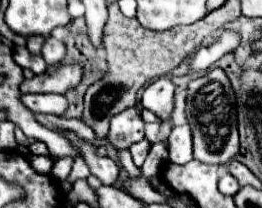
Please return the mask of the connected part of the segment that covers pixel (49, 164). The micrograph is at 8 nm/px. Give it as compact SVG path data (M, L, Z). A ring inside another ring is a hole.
M29 154L27 156L31 168L37 172L37 174L51 174L53 166L55 166L55 160L53 156L35 156L35 154Z

